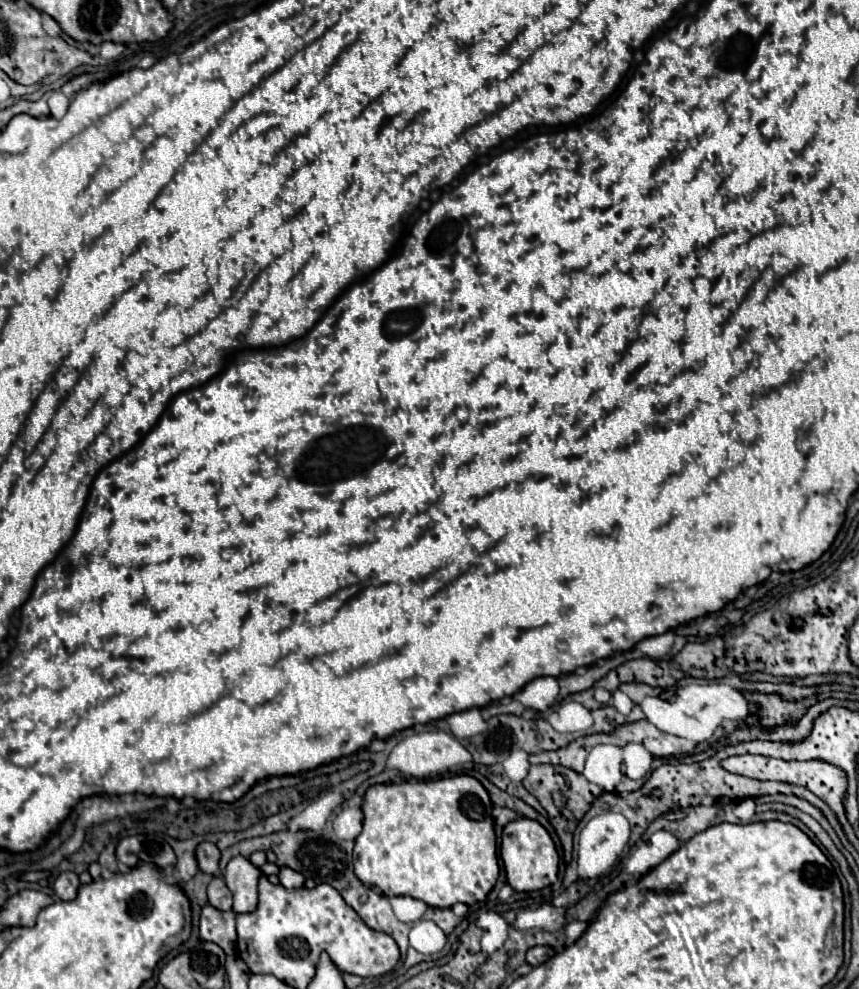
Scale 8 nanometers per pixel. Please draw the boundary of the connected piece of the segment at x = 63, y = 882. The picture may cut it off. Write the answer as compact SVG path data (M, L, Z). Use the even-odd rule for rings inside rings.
M63 872L55 880L53 890L55 890L57 898L61 898L61 900L73 900L77 896L79 886L81 886L81 882L79 882L79 878L77 878L75 872Z

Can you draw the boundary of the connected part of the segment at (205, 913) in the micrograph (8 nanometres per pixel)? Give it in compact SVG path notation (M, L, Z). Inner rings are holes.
M209 904L201 908L201 918L199 918L199 932L203 940L219 944L225 954L233 954L235 942L237 942L237 932L235 932L235 914L221 912Z

